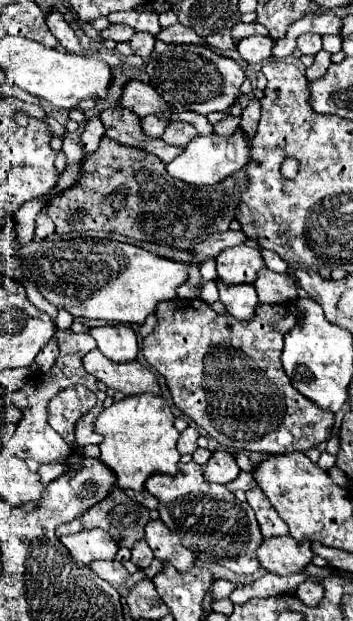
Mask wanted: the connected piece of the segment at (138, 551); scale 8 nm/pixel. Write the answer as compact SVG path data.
M142 539L142 543L140 545L136 545L136 547L132 547L132 559L130 559L136 567L140 567L140 569L144 569L144 567L148 567L150 563L152 563L152 549L148 547L148 543Z

